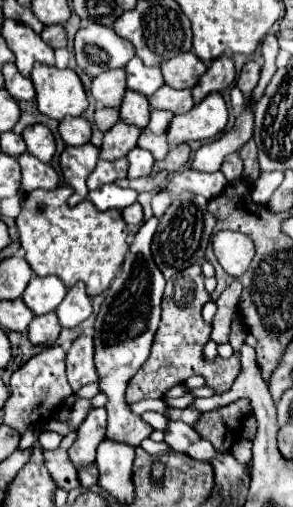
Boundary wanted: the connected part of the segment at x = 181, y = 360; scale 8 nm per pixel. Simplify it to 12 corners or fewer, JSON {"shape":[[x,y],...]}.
{"shape":[[200,267],[166,283],[162,319],[126,401],[160,399],[190,375],[215,394],[240,375],[233,354],[206,361]]}

